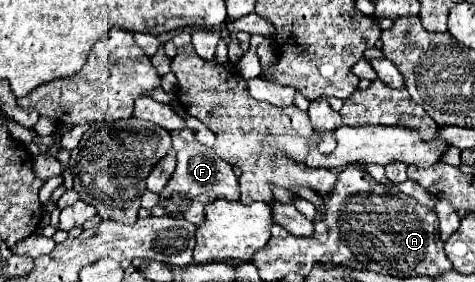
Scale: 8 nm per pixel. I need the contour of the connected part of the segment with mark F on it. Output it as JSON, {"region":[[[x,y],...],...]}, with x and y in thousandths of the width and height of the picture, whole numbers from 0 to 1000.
{"region":[[[371,465],[366,472],[366,543],[375,557],[371,606],[345,677],[337,684],[337,713],[320,741],[320,762],[354,762],[354,770],[375,770],[392,777],[408,798],[429,791],[429,727],[476,706],[476,713],[501,713],[505,706],[505,663],[501,663],[501,628],[493,621],[493,599],[484,578],[467,571],[446,528],[434,514],[417,507],[404,493],[404,465]]]}

